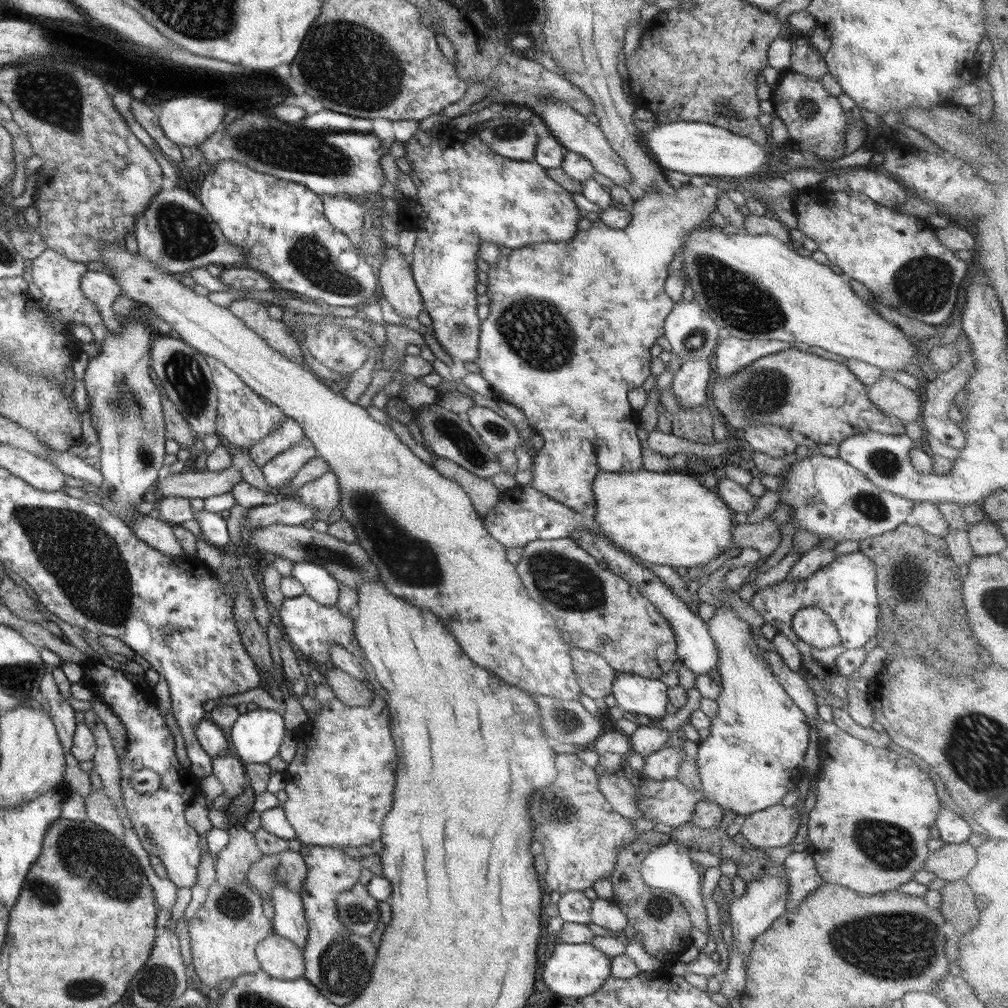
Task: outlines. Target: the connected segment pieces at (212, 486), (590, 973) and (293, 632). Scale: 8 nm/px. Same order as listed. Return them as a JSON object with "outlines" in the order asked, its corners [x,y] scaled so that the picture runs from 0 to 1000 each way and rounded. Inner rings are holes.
{"outlines":[[[[227,463],[220,467],[180,467],[173,469],[163,469],[161,473],[156,476],[154,484],[159,488],[159,492],[163,493],[181,493],[181,494],[200,494],[205,495],[210,492],[218,492],[229,488],[230,483],[236,478],[242,477],[240,471],[233,463]]],[[[554,935],[538,962],[540,976],[558,989],[577,990],[589,986],[606,967],[606,951],[590,938],[583,937],[562,937]]],[[[302,588],[294,593],[283,593],[280,601],[272,607],[281,630],[297,646],[300,651],[318,663],[326,661],[328,655],[328,639],[334,639],[348,647],[352,652],[359,651],[359,644],[350,625],[351,614],[339,609],[333,600],[318,600],[308,590]]]]}

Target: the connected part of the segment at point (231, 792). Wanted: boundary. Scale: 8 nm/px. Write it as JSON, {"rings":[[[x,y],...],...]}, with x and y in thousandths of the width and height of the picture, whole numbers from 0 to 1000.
{"rings":[[[230,746],[211,751],[211,770],[214,770],[222,781],[222,788],[229,794],[240,790],[246,780],[244,776],[243,758]]]}

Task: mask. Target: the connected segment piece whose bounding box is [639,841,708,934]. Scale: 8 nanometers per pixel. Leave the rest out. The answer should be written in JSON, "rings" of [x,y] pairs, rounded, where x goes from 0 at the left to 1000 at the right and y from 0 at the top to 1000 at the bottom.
{"rings":[[[669,834],[659,837],[659,839],[651,839],[636,855],[634,865],[637,869],[638,879],[645,879],[648,882],[657,882],[670,887],[677,894],[686,915],[700,927],[702,922],[700,915],[701,905],[694,887],[694,866],[690,862],[688,854],[683,848],[684,842],[677,837],[671,837]]]}

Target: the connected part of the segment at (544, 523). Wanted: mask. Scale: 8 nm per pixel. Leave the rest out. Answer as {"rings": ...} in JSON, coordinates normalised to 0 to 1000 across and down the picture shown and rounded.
{"rings":[[[513,481],[509,485],[497,489],[495,497],[480,512],[477,512],[481,525],[501,544],[522,542],[530,536],[552,536],[562,534],[571,525],[583,525],[599,531],[590,517],[590,513],[581,514],[577,509],[552,498],[542,489],[532,486],[526,481]]]}

